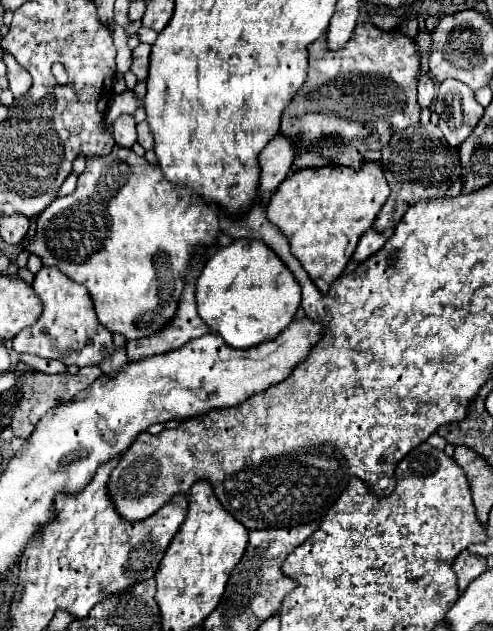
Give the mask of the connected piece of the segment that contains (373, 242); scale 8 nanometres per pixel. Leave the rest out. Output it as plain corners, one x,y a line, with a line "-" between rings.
368,230
360,242
358,242
358,248
356,248
356,254
352,256
352,260
356,262
364,262
366,258
370,258
372,254
376,254
382,246
386,244
386,236
374,232
374,230

